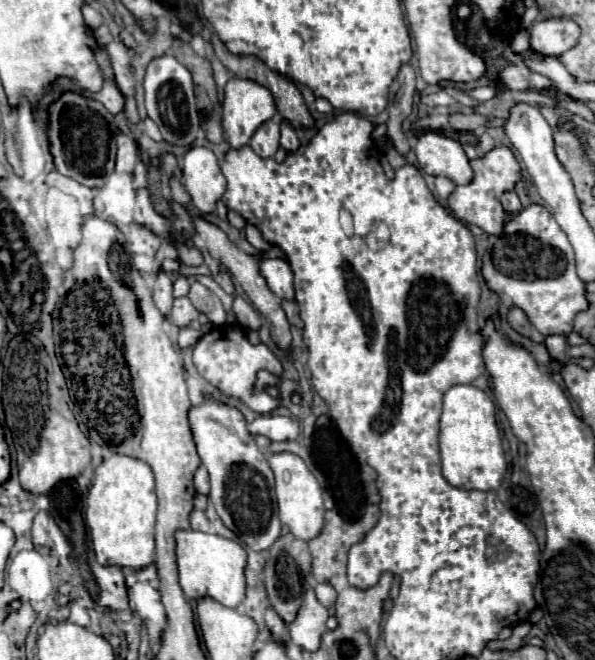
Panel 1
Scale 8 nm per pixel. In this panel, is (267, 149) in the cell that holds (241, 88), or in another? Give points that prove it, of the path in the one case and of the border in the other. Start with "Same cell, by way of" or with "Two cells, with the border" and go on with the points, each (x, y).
Two cells, with the border (249, 144), (255, 131), (265, 121), (278, 117)

